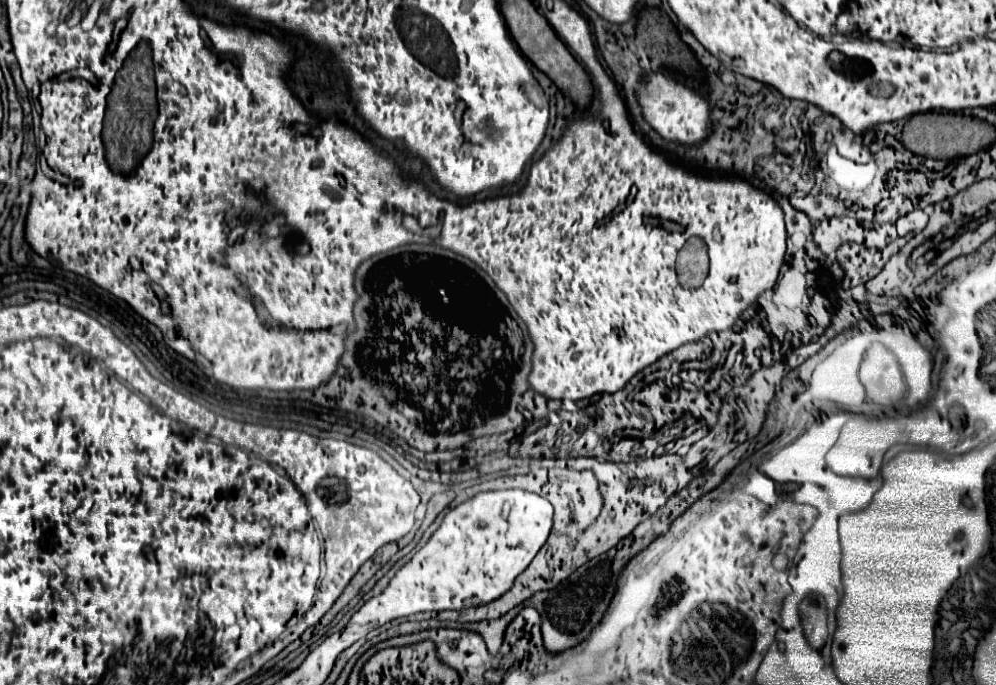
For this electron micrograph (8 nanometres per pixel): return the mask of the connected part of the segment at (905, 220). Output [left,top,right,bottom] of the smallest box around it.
[897,210,929,236]

